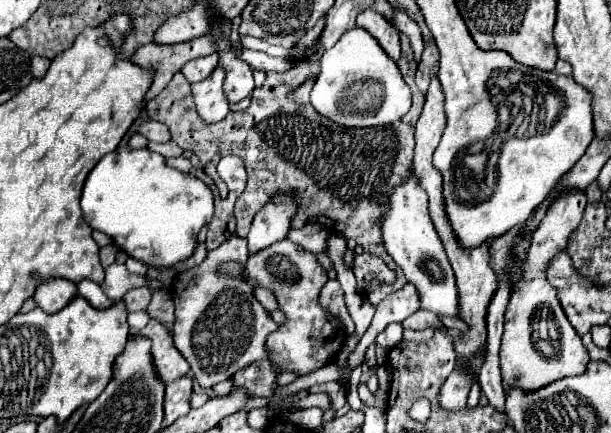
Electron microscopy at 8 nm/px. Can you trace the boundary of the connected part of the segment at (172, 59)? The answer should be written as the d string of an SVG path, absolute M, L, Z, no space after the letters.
M210 34L182 42L182 44L170 44L170 46L146 44L138 48L132 56L132 62L140 68L154 70L154 80L152 80L148 94L144 96L144 102L160 94L172 80L174 72L178 72L188 60L202 58L208 54L216 54L216 42L214 42L214 36Z

